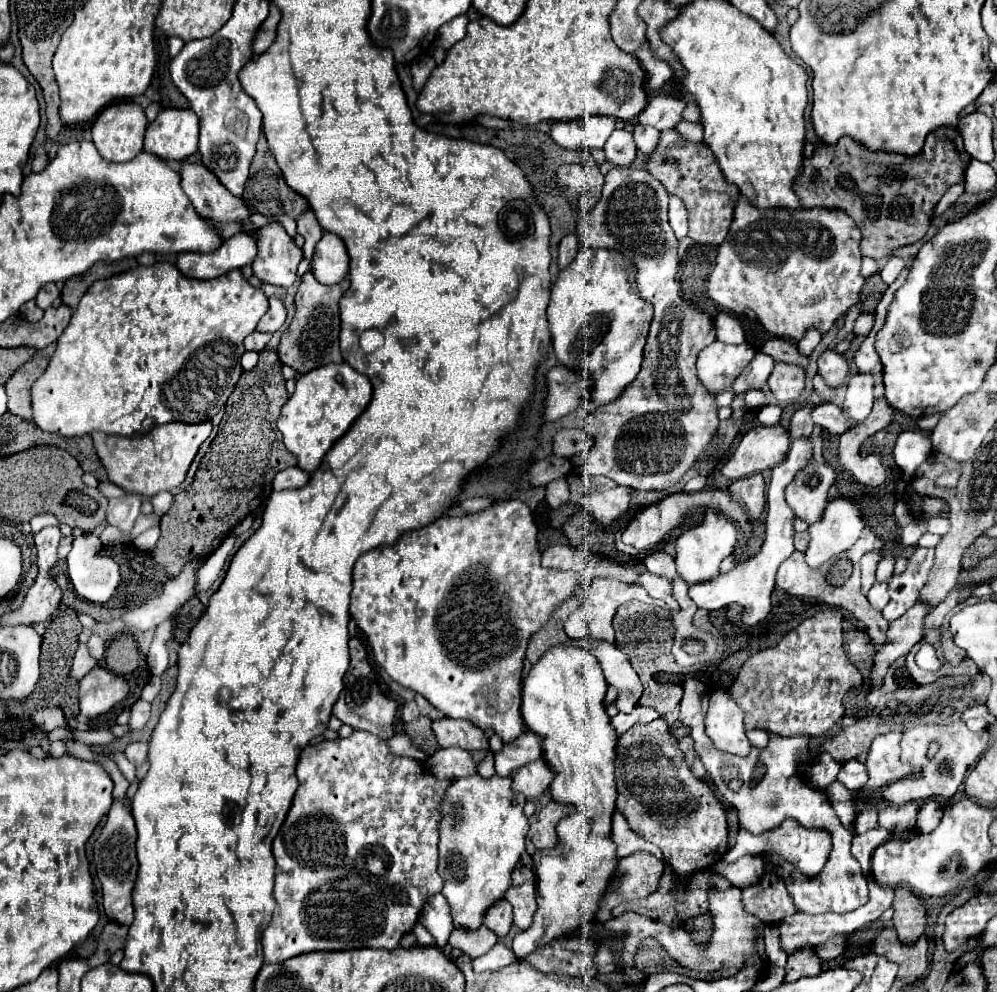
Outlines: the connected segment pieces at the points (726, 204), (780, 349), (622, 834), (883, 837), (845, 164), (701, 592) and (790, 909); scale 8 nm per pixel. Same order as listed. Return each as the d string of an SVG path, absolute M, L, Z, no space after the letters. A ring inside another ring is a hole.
M674 130L662 132L656 152L650 156L646 170L650 170L662 184L668 194L678 194L686 208L690 220L688 236L700 244L722 244L726 240L734 206L738 200L738 186L724 180L714 154L706 144L688 144L684 138L678 138Z
M772 338L772 340L766 340L766 342L762 344L760 352L772 356L776 362L798 364L798 366L802 366L802 368L806 368L806 364L808 364L808 358L800 356L796 344L786 338Z
M614 812L612 816L612 838L618 846L618 856L624 858L624 856L630 856L632 852L636 850L650 850L652 854L656 854L658 858L662 856L660 848L648 840L644 840L638 832L634 832L628 824L628 820L624 818L624 814L620 812Z
M884 828L878 830L868 830L866 834L858 834L852 838L852 854L854 858L858 858L858 862L862 864L864 872L872 872L868 858L874 854L874 850L886 842L890 838L890 832Z
M938 128L926 136L926 144L918 156L912 160L900 154L890 152L868 152L866 146L858 144L852 138L842 138L836 146L818 144L814 150L814 156L804 160L804 174L800 176L798 190L802 190L800 202L804 208L836 208L846 210L846 214L856 222L856 226L862 232L862 254L874 260L884 260L890 256L896 248L914 244L922 240L926 234L932 212L942 194L958 182L958 178L964 174L966 166L970 162L970 154L966 154L962 146L962 136L956 128Z
M796 438L792 440L790 452L784 458L784 462L780 462L776 468L772 468L772 482L768 486L768 516L766 516L766 538L764 544L760 548L760 552L754 558L748 558L746 562L742 562L740 566L736 566L734 570L730 570L728 574L720 574L710 582L700 582L700 584L692 584L688 590L688 596L696 602L698 608L704 610L720 610L726 604L742 604L744 612L742 612L742 622L746 626L756 626L760 624L772 610L770 604L770 596L774 590L774 578L776 578L776 570L778 566L794 552L794 544L792 544L792 536L794 536L794 512L790 510L790 506L784 500L784 488L794 480L794 474L798 472L798 468L808 466L810 458L812 458L812 438Z
M766 874L758 884L742 890L746 912L760 918L764 924L776 924L784 918L796 914L790 894L786 894L786 884L776 874Z

